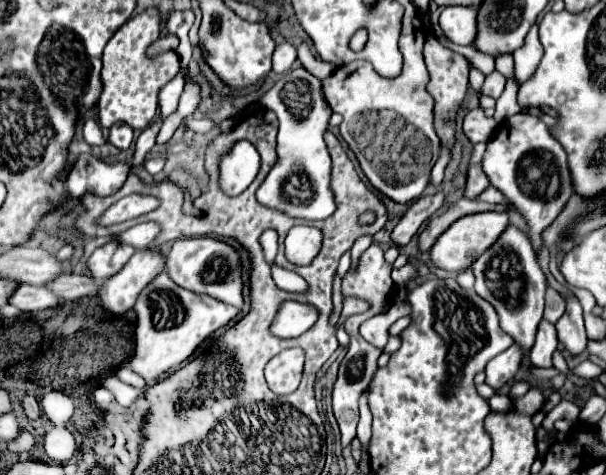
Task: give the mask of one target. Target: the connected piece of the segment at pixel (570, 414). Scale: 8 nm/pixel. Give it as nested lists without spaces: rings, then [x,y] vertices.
[[[562,400],[546,414],[546,419],[543,420],[542,426],[547,431],[554,432],[554,421],[558,421],[558,419],[574,421],[574,419],[579,419],[580,411],[581,410],[575,403],[568,400]]]

